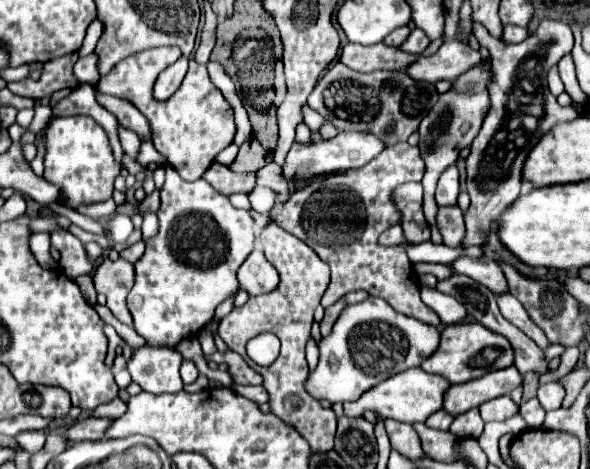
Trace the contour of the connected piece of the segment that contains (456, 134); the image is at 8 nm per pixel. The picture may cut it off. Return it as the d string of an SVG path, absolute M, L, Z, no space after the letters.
M480 48L478 52L480 52L480 56L484 56L484 64L478 64L470 72L460 74L458 80L452 80L450 90L440 94L440 100L428 112L428 116L424 116L424 120L420 122L420 128L418 128L418 132L420 132L418 148L420 148L422 160L426 164L426 172L424 172L424 178L422 178L422 186L424 186L424 216L430 222L432 242L434 244L442 244L442 236L440 236L440 232L434 226L434 216L436 216L436 210L438 210L436 200L434 200L436 182L438 182L440 174L444 172L444 168L448 168L450 164L456 162L458 152L472 144L472 140L476 138L476 132L480 132L480 124L484 122L484 112L490 110L488 80L492 80L492 66L488 62L488 50Z

